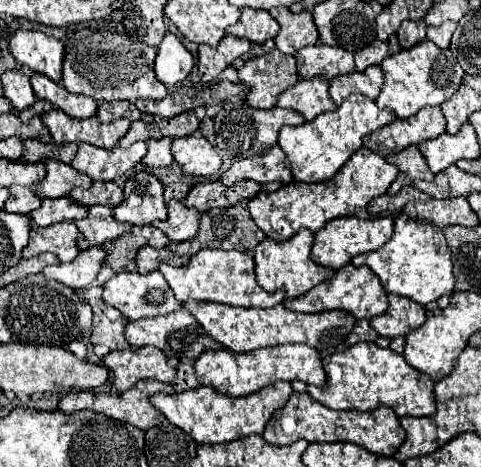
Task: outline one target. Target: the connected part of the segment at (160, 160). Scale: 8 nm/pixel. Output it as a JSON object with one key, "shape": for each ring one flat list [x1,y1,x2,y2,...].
{"shape":[[150,138,148,142,148,154,142,158,142,164,152,168,152,166,170,166,172,164,172,138,160,138,160,140,154,140]]}

